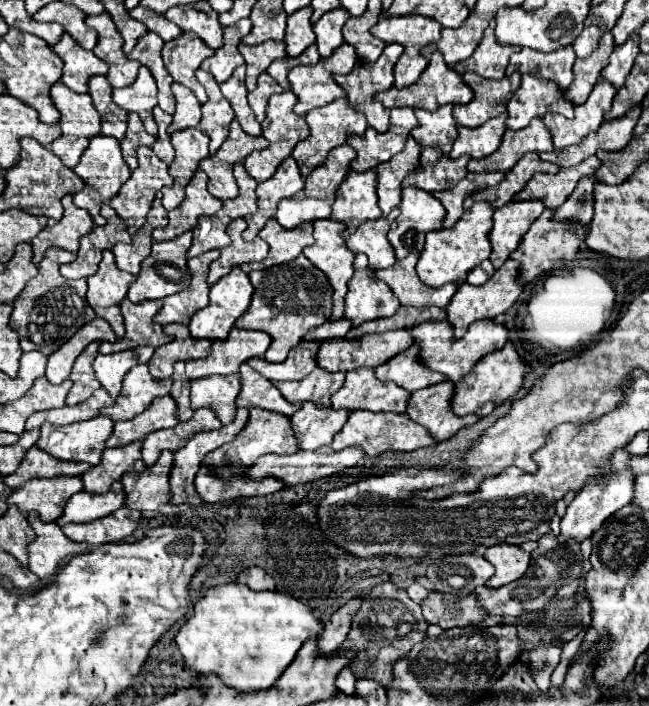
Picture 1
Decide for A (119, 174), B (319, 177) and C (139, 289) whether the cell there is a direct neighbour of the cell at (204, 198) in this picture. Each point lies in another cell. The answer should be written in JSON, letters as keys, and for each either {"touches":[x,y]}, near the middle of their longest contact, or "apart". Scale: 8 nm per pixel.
{"A":"apart","B":"apart","C":{"touches":[172,238]}}

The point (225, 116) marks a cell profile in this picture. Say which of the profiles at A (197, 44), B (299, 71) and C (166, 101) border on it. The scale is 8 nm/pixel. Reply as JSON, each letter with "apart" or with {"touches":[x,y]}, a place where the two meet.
{"A":{"touches":[202,85]},"B":"apart","C":"apart"}

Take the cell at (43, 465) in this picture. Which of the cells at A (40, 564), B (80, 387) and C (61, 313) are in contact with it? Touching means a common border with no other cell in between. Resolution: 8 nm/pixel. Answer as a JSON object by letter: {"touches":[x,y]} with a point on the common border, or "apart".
{"A":"apart","B":"apart","C":"apart"}

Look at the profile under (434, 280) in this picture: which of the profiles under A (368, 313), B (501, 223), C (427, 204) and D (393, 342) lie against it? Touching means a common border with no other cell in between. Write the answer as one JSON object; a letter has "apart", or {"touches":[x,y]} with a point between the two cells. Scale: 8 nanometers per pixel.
{"A":"apart","B":{"touches":[489,233]},"C":{"touches":[425,237]},"D":"apart"}

